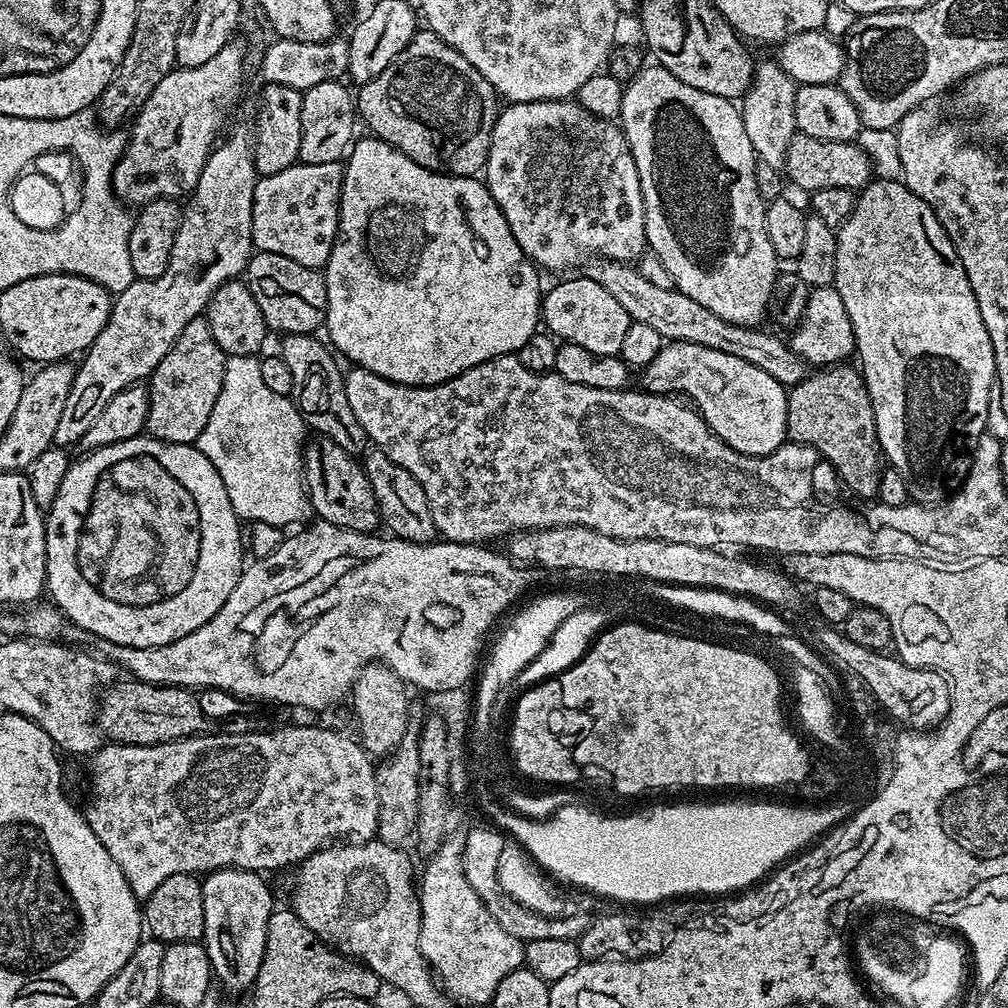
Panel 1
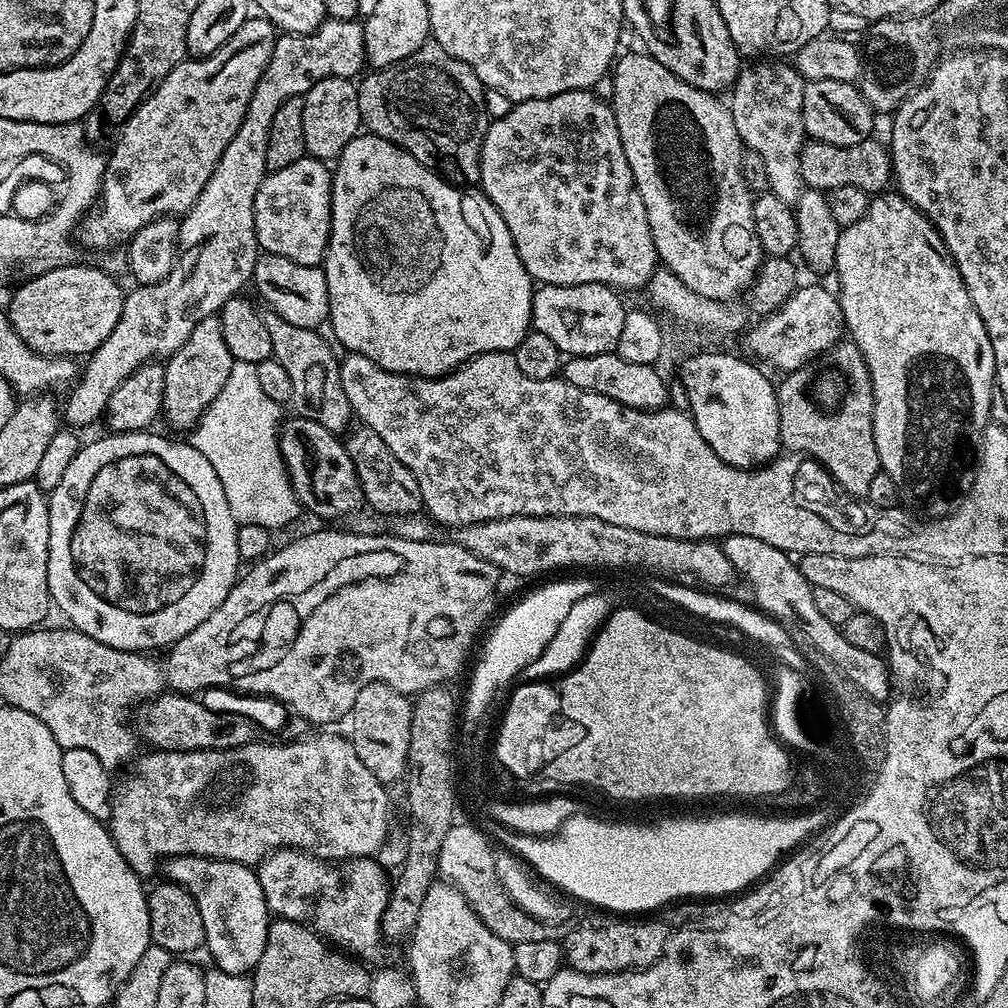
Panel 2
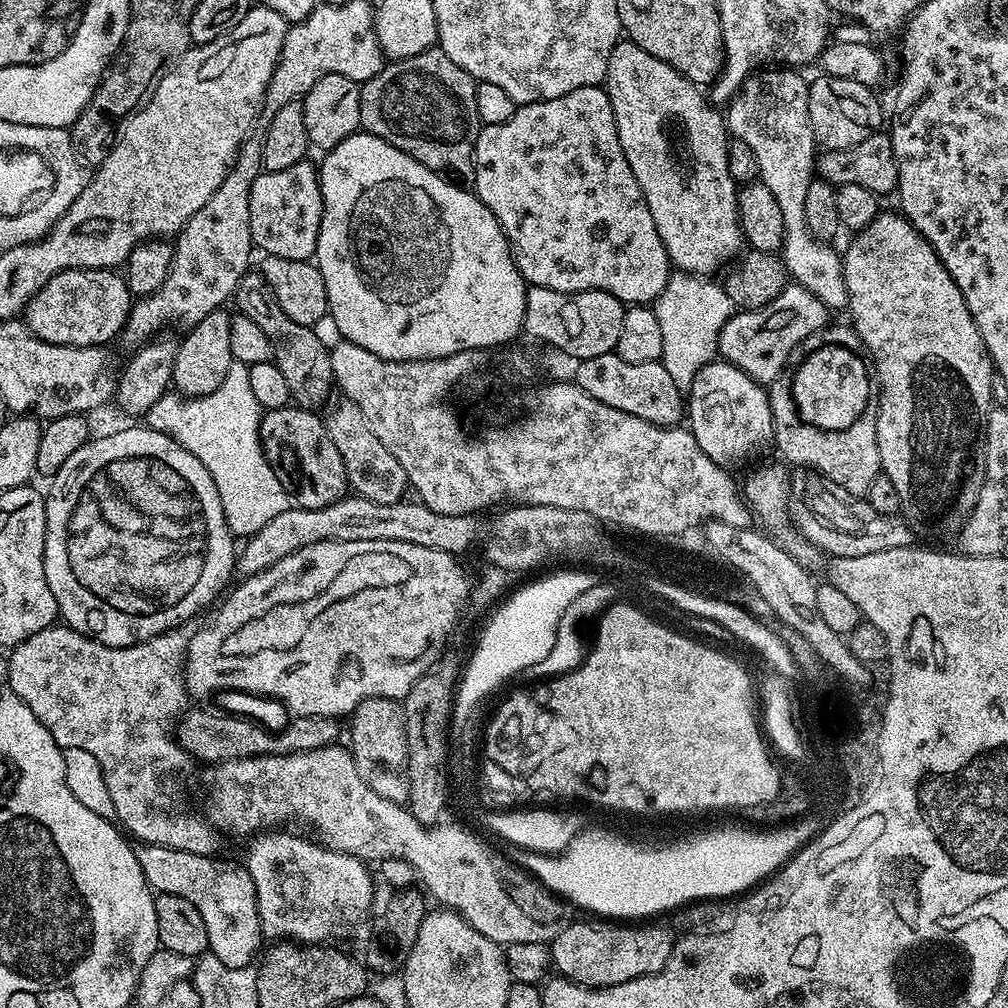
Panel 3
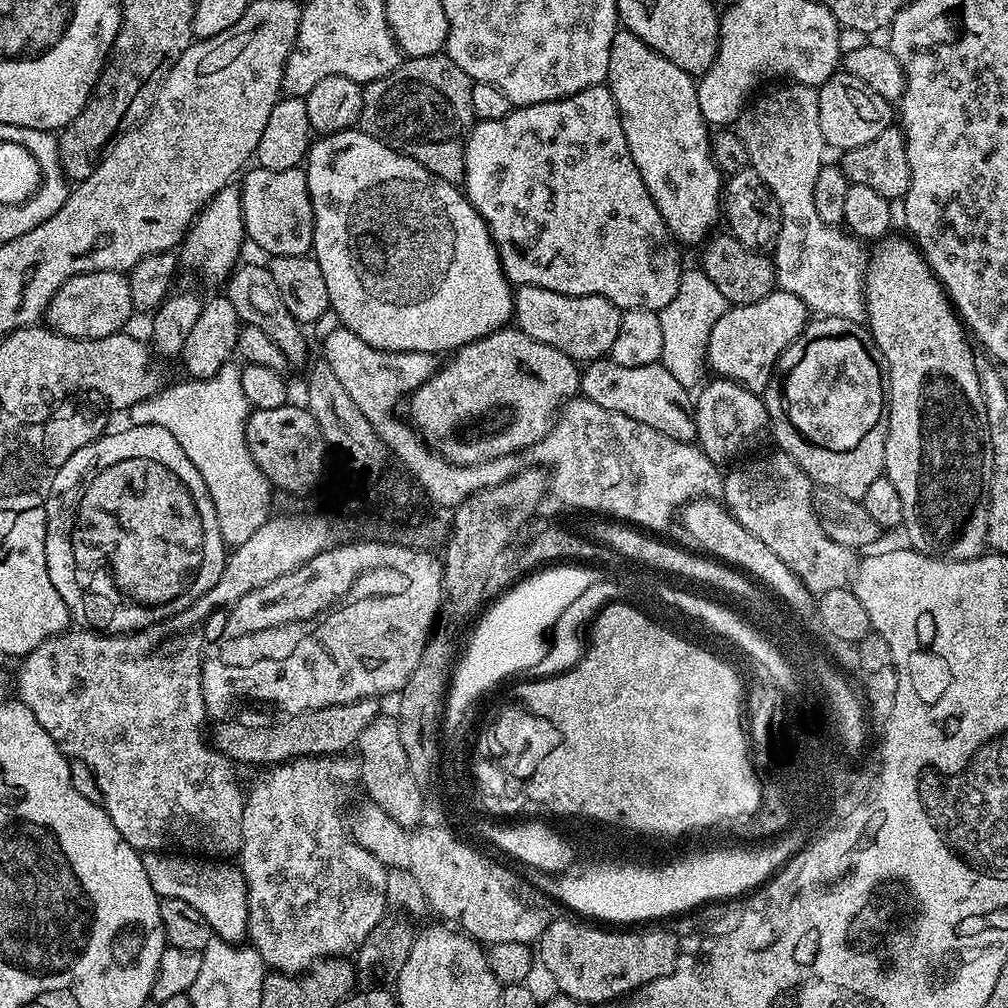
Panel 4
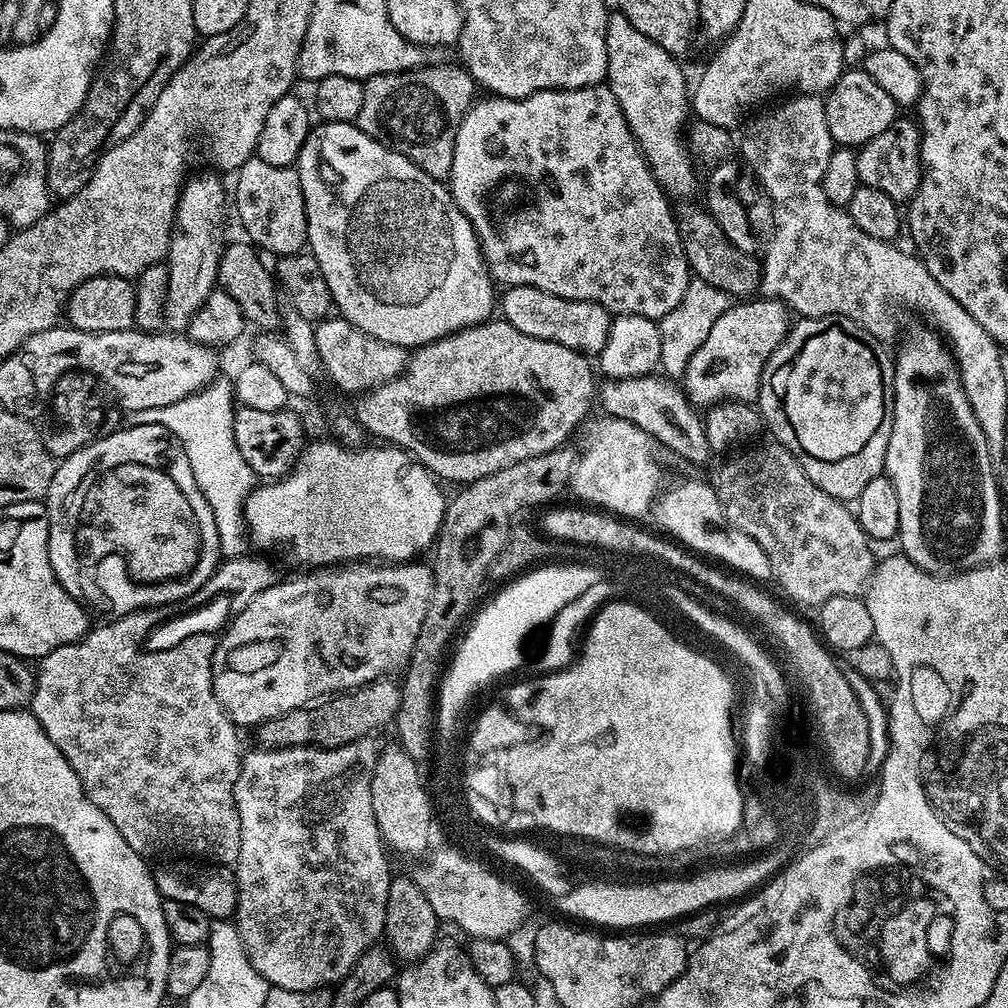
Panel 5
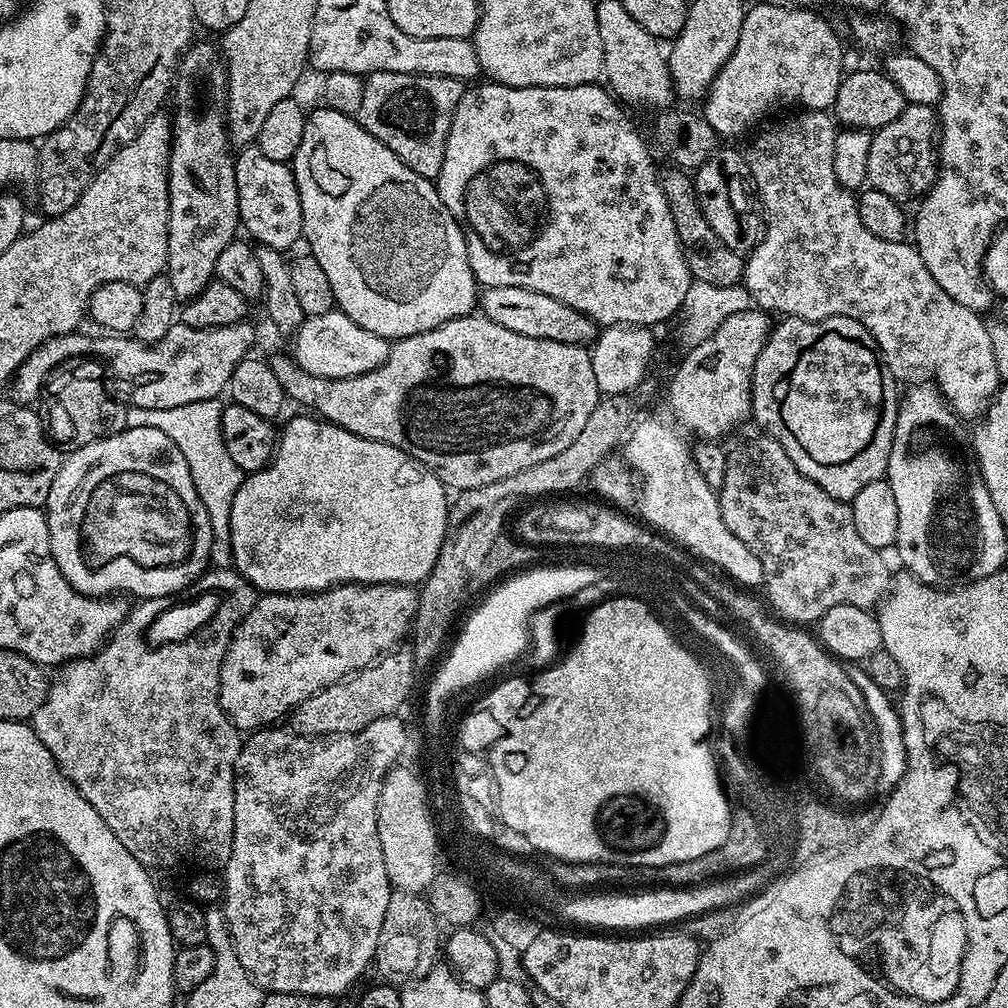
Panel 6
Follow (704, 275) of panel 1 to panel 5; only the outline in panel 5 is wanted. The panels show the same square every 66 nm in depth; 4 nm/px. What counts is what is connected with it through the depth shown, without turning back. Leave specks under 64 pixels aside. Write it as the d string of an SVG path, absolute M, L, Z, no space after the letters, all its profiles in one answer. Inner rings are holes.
M613 11L608 18L608 25L606 26L606 54L608 55L608 74L606 77L606 86L614 94L614 98L618 98L618 106L622 110L622 114L626 118L626 122L630 126L630 130L634 134L634 138L640 144L642 154L646 158L646 162L652 168L652 173L656 181L660 183L660 187L664 189L669 197L686 196L682 198L692 198L696 192L696 168L694 157L688 150L686 143L686 119L684 115L689 115L690 112L690 84L684 81L684 72L680 69L681 61L677 57L672 56L666 50L662 50L662 46L658 46L658 42L654 42L650 38L646 38L646 34L642 34L638 30L634 30L634 26L630 26L630 22L619 12Z

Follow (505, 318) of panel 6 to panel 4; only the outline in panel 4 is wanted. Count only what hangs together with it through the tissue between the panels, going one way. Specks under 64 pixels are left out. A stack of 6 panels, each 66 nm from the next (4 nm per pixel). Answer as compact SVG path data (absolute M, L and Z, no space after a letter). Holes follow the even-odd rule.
M522 284L514 292L514 324L521 332L530 338L542 342L546 346L554 346L562 350L572 360L587 362L607 357L614 346L614 338L618 338L621 309L614 306L601 296L567 296L558 294L554 290L546 290L542 286Z

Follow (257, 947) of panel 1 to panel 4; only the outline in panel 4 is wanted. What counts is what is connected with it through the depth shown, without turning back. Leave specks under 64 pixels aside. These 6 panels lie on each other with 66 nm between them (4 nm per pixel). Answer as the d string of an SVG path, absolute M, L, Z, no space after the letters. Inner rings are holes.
M172 852L142 854L146 878L161 899L182 898L197 907L213 930L213 935L226 942L241 943L248 931L248 891L244 875L237 865L220 860L195 858Z

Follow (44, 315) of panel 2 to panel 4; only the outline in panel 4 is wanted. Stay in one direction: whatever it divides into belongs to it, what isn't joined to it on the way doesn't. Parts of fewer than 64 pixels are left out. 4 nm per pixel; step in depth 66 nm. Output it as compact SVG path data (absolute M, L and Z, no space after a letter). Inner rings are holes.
M83 272L66 282L50 298L46 313L47 327L63 336L79 340L106 338L125 331L134 313L130 302L128 277L123 272Z

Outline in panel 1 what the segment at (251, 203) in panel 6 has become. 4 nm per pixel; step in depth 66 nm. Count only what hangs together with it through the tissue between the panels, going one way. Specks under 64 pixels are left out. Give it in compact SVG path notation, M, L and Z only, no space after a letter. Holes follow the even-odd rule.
M318 162L317 164L295 163L286 166L286 170L278 170L278 174L260 176L254 186L254 210L252 211L252 247L256 252L273 252L282 254L282 258L290 258L290 262L298 262L298 266L323 269L330 258L330 250L334 250L334 242L338 234L338 218L340 217L340 195L344 181L344 164L341 162Z

